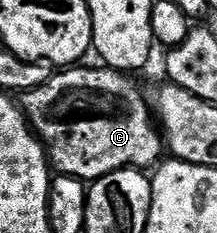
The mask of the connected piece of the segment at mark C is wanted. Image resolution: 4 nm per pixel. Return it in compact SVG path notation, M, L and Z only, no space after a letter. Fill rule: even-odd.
M68 67L53 72L47 83L22 97L22 108L34 126L35 136L44 142L51 168L57 174L78 177L85 183L97 181L119 169L151 170L165 156L166 142L154 120L149 98L148 101L144 98L143 91L128 78L131 76L127 72L107 67L84 68Z

